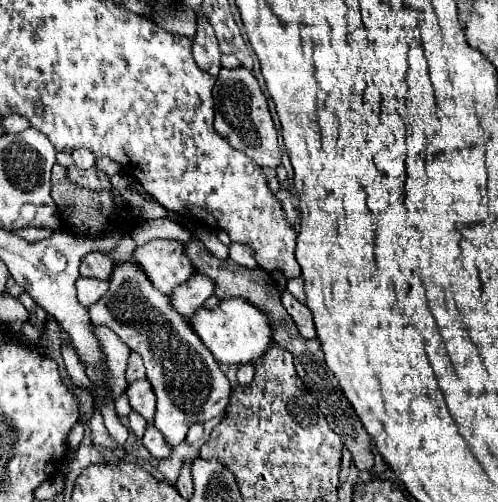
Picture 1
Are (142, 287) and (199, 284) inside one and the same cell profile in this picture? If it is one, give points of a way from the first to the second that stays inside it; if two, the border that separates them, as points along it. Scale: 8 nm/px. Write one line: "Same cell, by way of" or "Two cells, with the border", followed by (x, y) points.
Two cells, with the border (169, 295), (170, 299), (172, 300), (172, 305), (176, 308), (176, 311), (179, 311), (182, 315), (185, 315), (189, 320)

